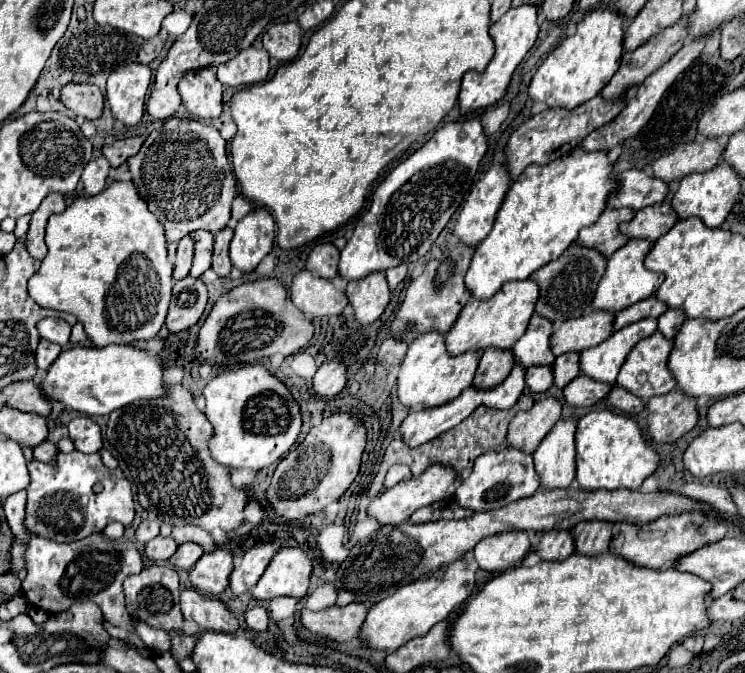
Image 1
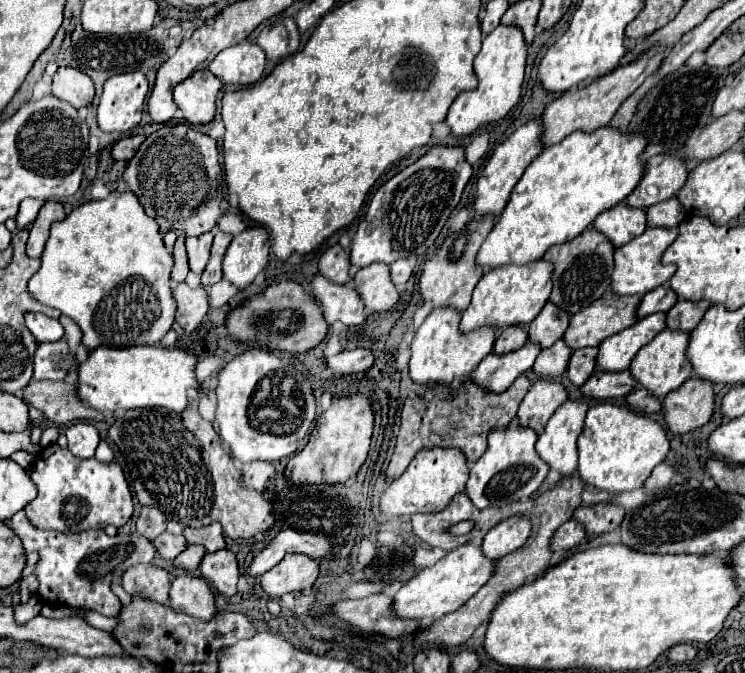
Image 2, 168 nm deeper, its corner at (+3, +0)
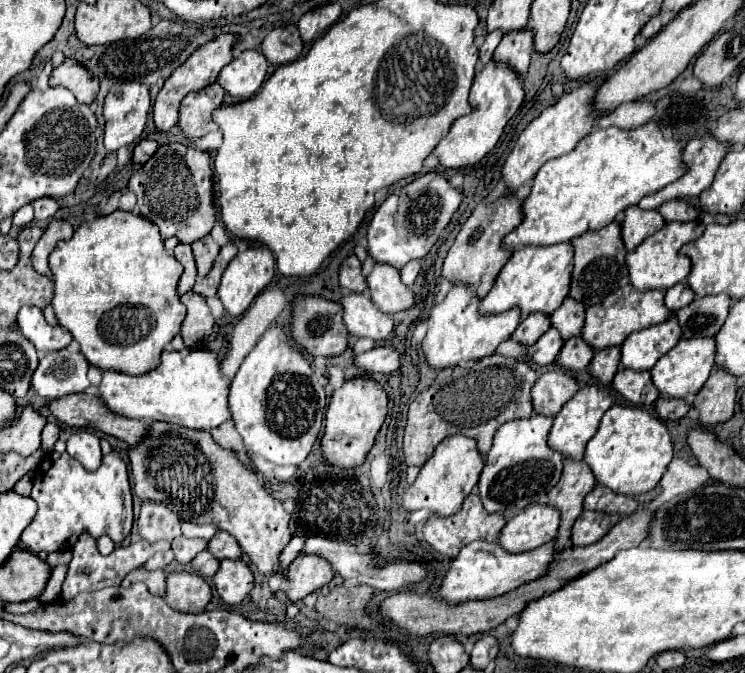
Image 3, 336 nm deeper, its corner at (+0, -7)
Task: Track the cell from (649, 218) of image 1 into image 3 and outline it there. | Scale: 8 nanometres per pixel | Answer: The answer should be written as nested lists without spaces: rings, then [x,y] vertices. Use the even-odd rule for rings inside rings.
[[[668,200],[658,210],[666,222],[674,222],[674,220],[690,222],[690,220],[698,218],[698,210],[692,204],[688,204],[686,200]]]

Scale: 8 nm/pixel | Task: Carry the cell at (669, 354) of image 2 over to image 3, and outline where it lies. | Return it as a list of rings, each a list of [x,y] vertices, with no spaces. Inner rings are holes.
[[[682,338],[666,356],[662,356],[656,366],[650,370],[654,386],[660,390],[660,394],[668,394],[672,398],[694,398],[696,392],[704,386],[708,380],[716,354],[716,340],[714,338]]]

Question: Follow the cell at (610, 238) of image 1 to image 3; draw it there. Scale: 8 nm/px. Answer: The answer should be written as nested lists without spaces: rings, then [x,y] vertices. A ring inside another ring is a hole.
[[[630,206],[622,222],[622,238],[628,252],[632,252],[644,238],[658,232],[664,224],[666,222],[658,210],[642,210],[638,206]]]

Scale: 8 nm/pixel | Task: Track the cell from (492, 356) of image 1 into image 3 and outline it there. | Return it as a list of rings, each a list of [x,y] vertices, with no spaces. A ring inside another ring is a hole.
[[[534,312],[532,316],[526,316],[522,322],[520,322],[520,326],[516,328],[516,332],[512,334],[518,342],[522,342],[522,344],[526,344],[526,346],[530,346],[530,344],[534,344],[548,328],[550,328],[550,316],[544,316],[542,312]]]

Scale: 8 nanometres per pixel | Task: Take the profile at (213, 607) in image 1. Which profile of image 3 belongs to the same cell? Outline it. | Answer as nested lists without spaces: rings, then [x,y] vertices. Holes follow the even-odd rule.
[[[170,572],[166,576],[166,596],[168,606],[182,612],[202,612],[210,602],[208,582],[192,572]]]

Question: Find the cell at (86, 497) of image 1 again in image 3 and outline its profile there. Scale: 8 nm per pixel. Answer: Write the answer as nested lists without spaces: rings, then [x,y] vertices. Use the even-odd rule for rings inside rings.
[[[116,450],[106,454],[102,458],[100,468],[94,470],[94,472],[86,470],[68,452],[62,452],[62,454],[48,452],[44,456],[44,460],[38,464],[38,468],[34,470],[34,474],[32,474],[32,492],[30,492],[30,498],[36,500],[38,514],[32,520],[32,524],[24,530],[22,542],[24,542],[24,546],[28,546],[36,554],[42,552],[42,550],[44,552],[66,550],[72,544],[76,544],[76,540],[80,538],[82,532],[88,532],[94,538],[100,538],[100,536],[108,534],[114,544],[120,544],[130,533],[134,522],[133,494],[129,483],[128,468],[126,468],[126,462],[120,458],[120,454]]]

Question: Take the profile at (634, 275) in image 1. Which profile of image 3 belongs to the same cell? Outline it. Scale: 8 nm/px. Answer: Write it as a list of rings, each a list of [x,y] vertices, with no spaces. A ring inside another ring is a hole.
[[[694,220],[694,222],[666,222],[664,228],[652,236],[648,236],[636,250],[628,252],[628,270],[630,270],[630,282],[634,284],[634,288],[640,290],[668,290],[674,284],[686,280],[688,272],[692,270],[692,262],[686,260],[686,256],[680,254],[680,248],[686,242],[696,240],[696,236],[704,234],[706,224],[702,220]]]

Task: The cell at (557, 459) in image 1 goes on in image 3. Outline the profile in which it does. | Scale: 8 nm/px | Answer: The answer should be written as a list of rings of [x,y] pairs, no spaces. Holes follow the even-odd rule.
[[[586,384],[584,388],[580,388],[566,404],[564,408],[558,412],[558,416],[554,418],[554,424],[550,428],[550,436],[548,436],[548,444],[556,450],[560,450],[564,456],[572,458],[572,460],[582,460],[584,450],[588,440],[596,434],[600,418],[604,416],[604,412],[614,404],[614,396],[606,390],[602,390],[596,384]]]

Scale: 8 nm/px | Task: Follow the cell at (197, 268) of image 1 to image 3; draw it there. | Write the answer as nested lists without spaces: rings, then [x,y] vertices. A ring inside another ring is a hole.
[[[208,234],[208,236],[204,236],[202,240],[192,242],[190,246],[192,246],[194,258],[196,258],[198,276],[200,276],[200,278],[204,278],[204,276],[210,272],[210,268],[212,268],[212,264],[214,264],[214,260],[216,260],[216,256],[218,256],[218,252],[220,252],[220,246],[212,240],[212,236],[210,236],[210,234]]]

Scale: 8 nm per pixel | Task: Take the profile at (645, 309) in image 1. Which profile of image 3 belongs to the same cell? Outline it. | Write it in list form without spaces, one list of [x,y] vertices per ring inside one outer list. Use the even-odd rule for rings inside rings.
[[[680,282],[680,284],[676,284],[676,286],[672,286],[670,290],[666,290],[666,306],[672,310],[672,312],[676,312],[676,310],[680,310],[680,308],[684,308],[688,302],[692,302],[696,296],[694,296],[694,292],[688,288],[688,284],[686,282]]]

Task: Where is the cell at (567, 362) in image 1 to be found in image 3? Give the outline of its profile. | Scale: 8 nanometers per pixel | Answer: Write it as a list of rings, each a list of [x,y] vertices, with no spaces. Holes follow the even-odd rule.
[[[620,346],[604,348],[594,354],[594,360],[590,362],[590,372],[600,384],[606,386],[618,372],[618,364],[620,364]]]

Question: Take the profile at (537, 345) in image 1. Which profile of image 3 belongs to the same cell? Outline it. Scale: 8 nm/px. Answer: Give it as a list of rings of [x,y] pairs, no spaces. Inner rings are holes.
[[[568,296],[562,302],[562,306],[556,312],[552,312],[552,326],[562,334],[564,340],[568,340],[572,336],[582,334],[584,316],[586,316],[584,304],[576,304],[576,300],[570,300]]]

